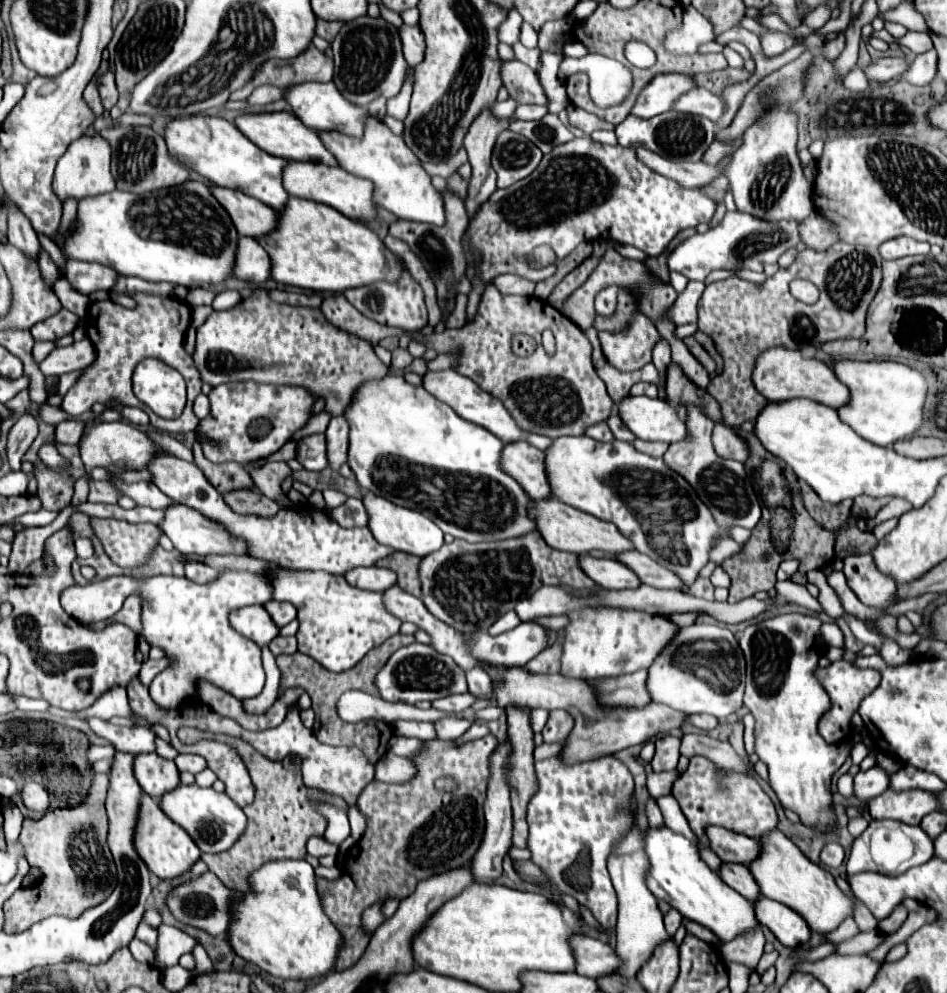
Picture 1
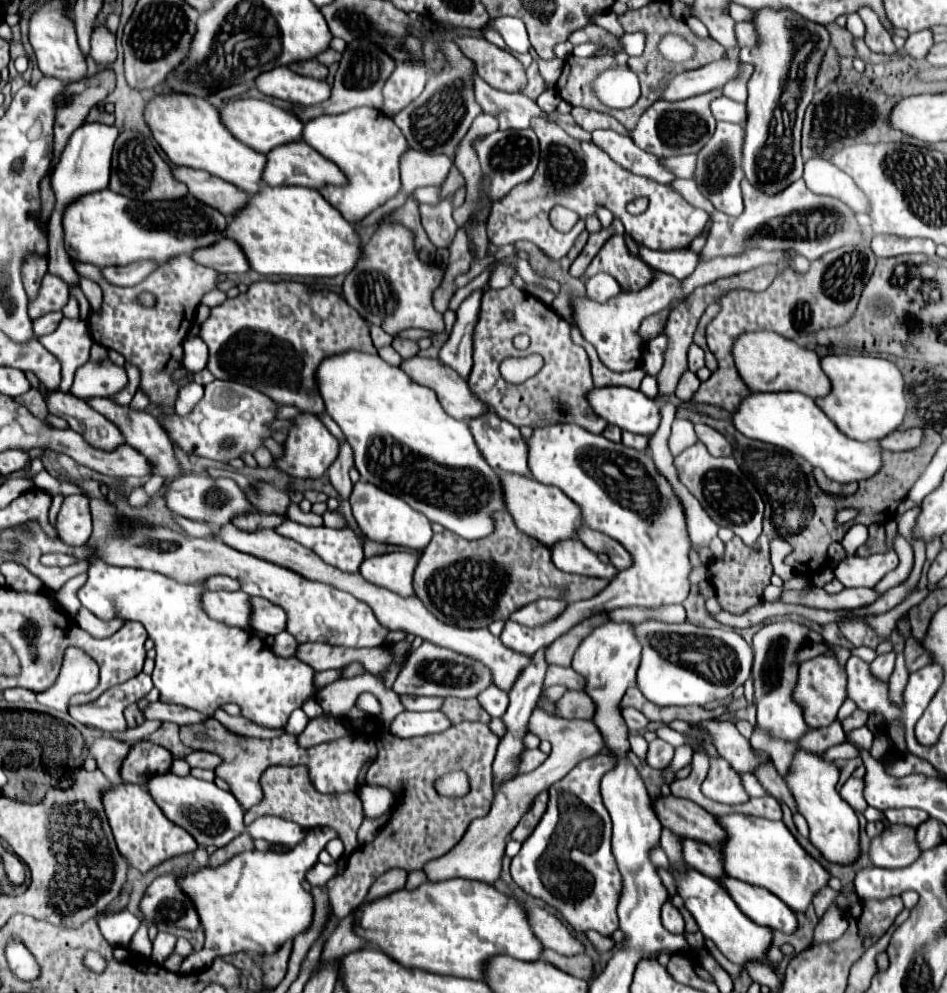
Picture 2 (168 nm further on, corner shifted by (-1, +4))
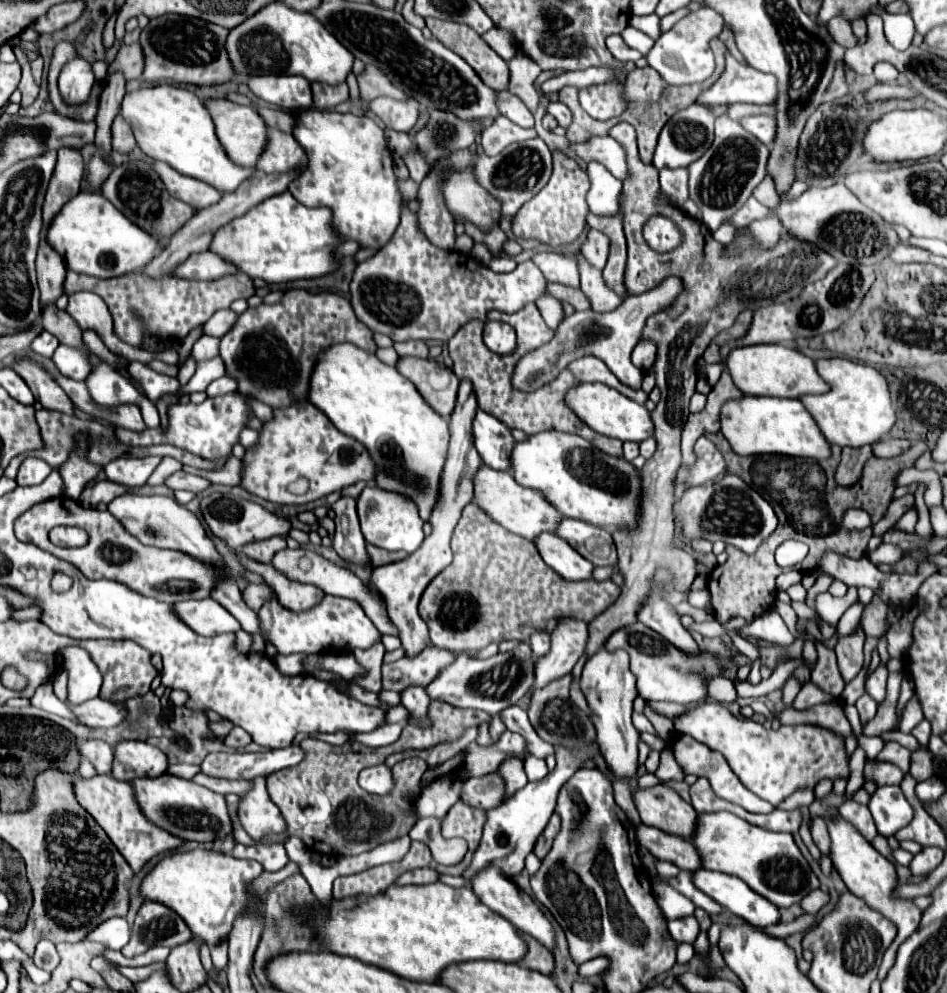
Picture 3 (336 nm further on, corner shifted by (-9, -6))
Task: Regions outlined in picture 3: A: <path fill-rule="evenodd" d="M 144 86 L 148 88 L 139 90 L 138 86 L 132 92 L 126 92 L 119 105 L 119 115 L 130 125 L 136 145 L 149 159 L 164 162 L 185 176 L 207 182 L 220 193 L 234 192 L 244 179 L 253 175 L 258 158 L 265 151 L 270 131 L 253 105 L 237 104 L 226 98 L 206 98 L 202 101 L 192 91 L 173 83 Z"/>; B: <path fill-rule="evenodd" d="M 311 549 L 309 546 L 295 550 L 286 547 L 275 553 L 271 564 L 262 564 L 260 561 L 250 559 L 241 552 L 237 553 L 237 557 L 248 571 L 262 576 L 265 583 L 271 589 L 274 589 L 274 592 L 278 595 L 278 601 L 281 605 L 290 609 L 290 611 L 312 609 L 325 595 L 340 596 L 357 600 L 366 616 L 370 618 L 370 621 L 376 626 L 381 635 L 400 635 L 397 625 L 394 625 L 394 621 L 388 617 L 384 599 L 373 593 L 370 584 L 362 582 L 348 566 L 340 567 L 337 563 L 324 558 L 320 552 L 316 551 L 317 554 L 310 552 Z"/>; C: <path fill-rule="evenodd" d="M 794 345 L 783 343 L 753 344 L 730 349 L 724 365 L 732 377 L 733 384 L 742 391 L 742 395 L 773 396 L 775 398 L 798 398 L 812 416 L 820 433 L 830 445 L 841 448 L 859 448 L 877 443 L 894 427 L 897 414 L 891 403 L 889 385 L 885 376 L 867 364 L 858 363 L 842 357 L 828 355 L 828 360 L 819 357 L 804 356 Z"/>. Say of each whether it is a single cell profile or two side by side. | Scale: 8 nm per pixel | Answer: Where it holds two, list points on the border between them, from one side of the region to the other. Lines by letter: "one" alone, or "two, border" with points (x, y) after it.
A: two, border (203, 101), (202, 103), (213, 122), (215, 135), (225, 153), (236, 164), (254, 167)
B: two, border (271, 564), (290, 580), (308, 584), (312, 583), (325, 594)
C: two, border (815, 358), (817, 373), (828, 386), (828, 390), (820, 394), (802, 394), (798, 398)

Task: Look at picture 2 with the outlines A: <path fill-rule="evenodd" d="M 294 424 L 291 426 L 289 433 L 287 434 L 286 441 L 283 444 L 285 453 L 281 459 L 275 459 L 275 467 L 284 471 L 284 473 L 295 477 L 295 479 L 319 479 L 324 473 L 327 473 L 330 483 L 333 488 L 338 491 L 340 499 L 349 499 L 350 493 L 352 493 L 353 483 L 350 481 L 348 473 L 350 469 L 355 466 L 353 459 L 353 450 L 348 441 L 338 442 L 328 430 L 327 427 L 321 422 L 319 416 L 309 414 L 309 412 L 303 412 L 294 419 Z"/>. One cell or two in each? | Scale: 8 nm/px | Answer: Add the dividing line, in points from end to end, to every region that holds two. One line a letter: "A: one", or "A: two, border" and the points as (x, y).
A: two, border (339, 442), (336, 456), (327, 467), (327, 472)

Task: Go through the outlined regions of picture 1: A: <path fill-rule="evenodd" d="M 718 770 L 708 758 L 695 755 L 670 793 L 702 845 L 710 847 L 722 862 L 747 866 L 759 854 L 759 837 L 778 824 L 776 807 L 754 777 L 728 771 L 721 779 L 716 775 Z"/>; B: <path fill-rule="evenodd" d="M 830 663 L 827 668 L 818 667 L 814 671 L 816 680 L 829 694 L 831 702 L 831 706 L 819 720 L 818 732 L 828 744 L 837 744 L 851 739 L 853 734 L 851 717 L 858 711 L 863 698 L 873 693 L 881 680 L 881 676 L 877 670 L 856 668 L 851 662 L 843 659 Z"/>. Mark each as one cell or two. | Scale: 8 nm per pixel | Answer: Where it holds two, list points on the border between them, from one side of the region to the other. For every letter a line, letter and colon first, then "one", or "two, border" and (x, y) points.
A: two, border (757, 839), (721, 825), (707, 824), (703, 829), (708, 842), (707, 845)
B: one

